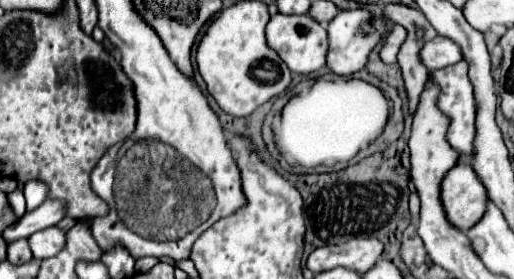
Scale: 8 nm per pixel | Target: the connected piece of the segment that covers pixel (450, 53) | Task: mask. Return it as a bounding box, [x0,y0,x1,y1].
[420,36,462,72]

